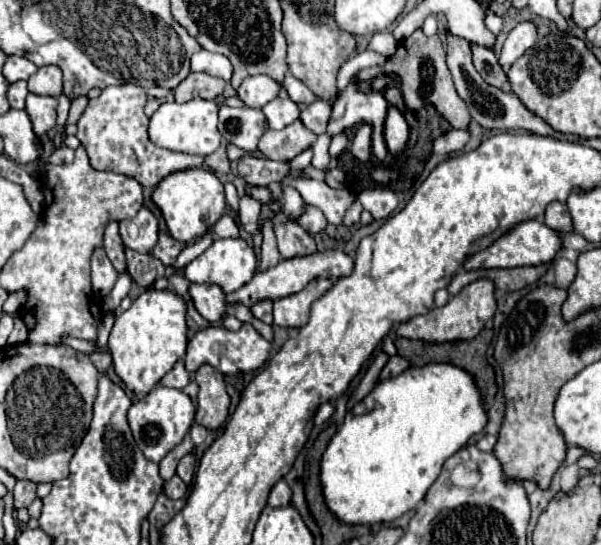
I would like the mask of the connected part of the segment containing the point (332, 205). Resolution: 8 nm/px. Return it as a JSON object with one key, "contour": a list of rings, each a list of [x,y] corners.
{"contour":[[[291,171],[291,175],[283,183],[295,187],[305,203],[319,207],[331,225],[343,223],[345,211],[351,207],[355,199],[347,189],[331,189],[323,181],[303,179],[299,171]]]}

